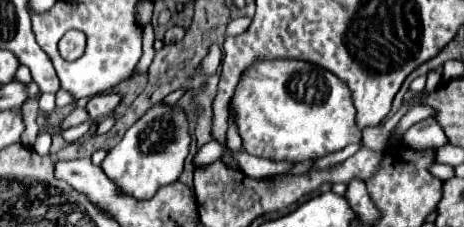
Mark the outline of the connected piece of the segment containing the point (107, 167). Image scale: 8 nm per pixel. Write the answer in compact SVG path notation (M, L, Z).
M159 103L151 107L133 127L129 127L123 139L107 151L101 169L121 189L121 193L139 201L151 199L159 187L177 181L181 175L183 161L189 151L189 141L189 121L185 113L177 107Z

